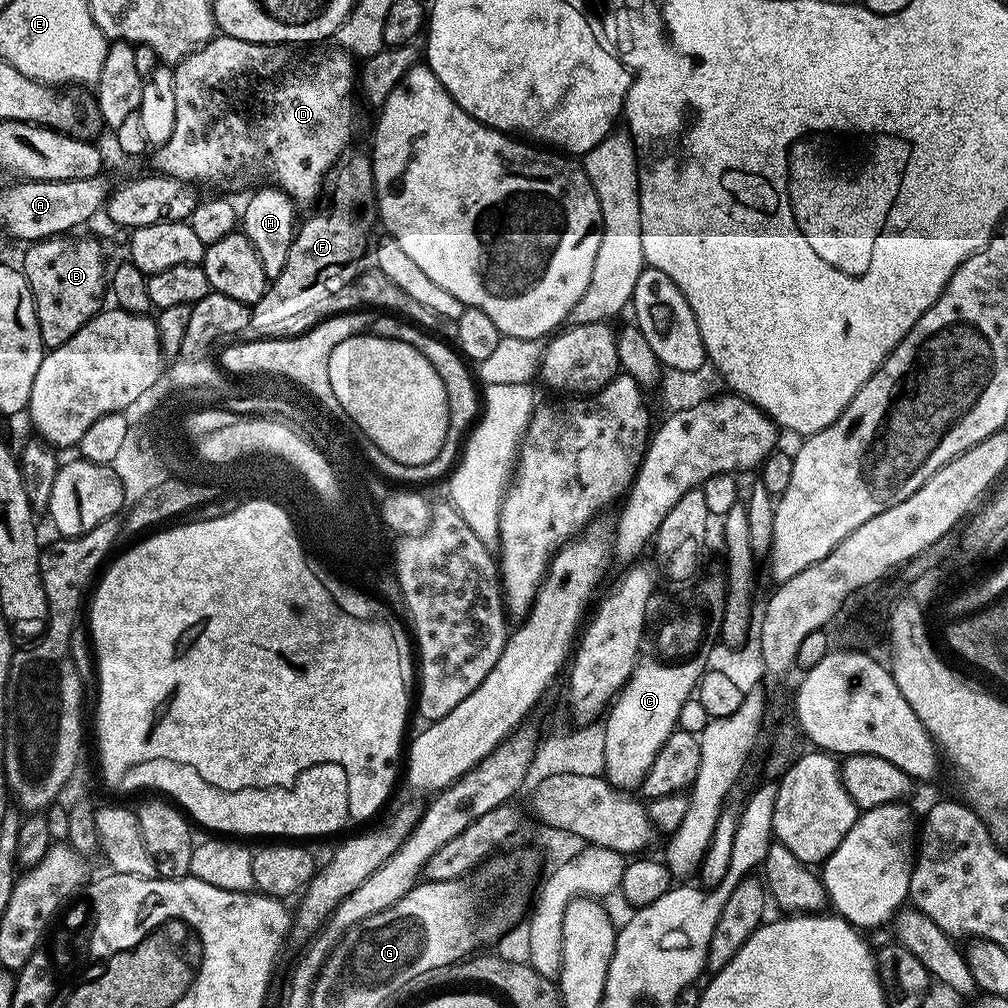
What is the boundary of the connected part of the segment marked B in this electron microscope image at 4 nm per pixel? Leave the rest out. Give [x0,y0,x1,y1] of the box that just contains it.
[22,234,106,349]

